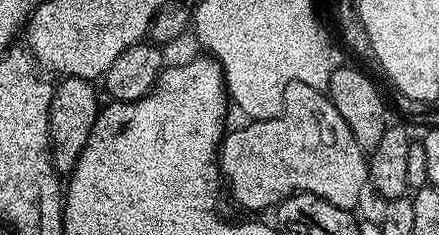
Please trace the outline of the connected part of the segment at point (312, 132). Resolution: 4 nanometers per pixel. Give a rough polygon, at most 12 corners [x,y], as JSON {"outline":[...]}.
{"outline":[[292,81],[282,114],[231,130],[242,207],[299,193],[353,212],[368,155],[329,94]]}

